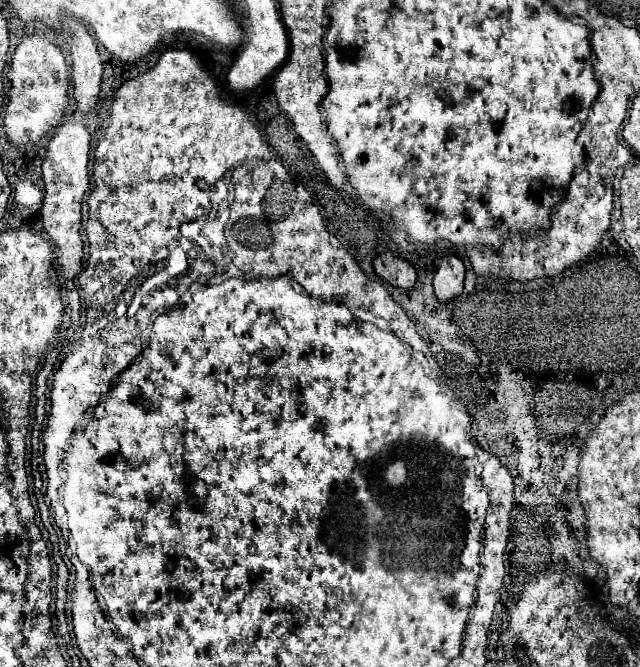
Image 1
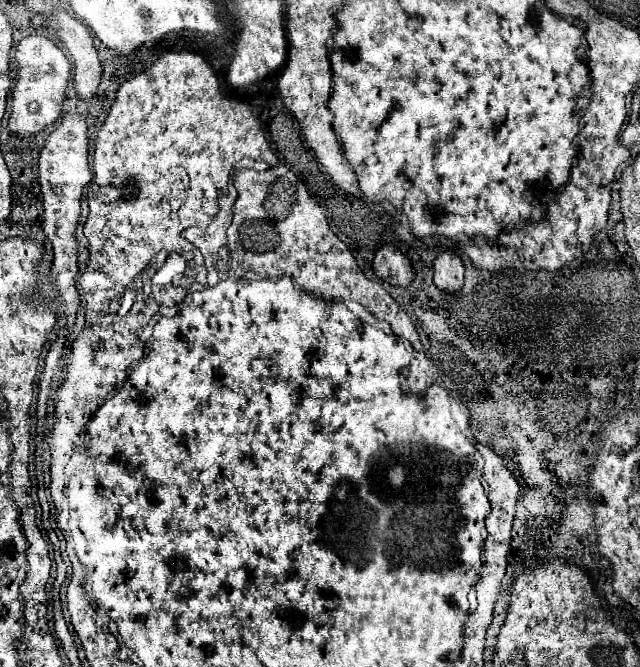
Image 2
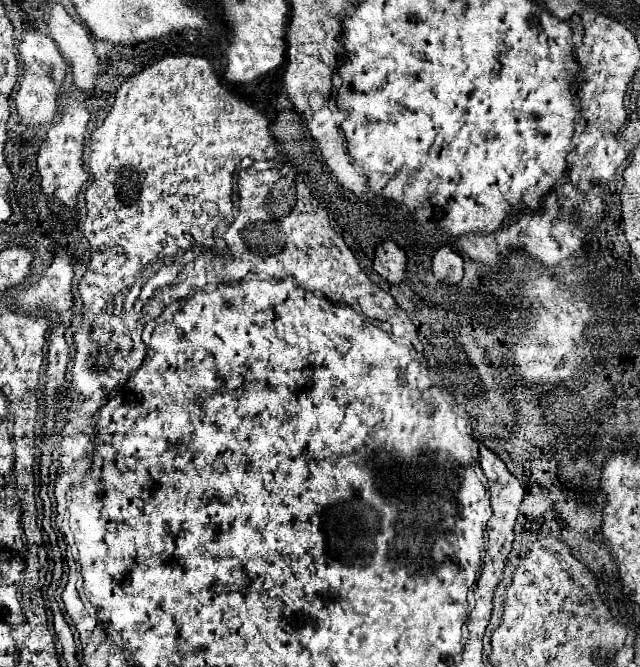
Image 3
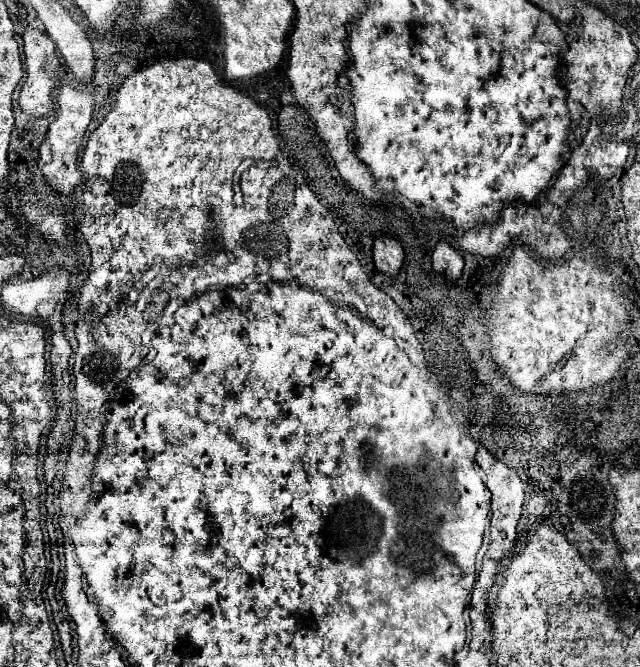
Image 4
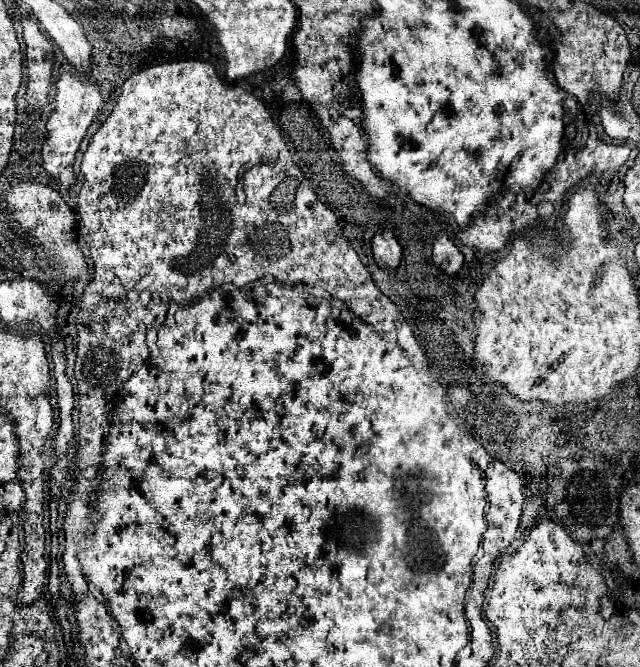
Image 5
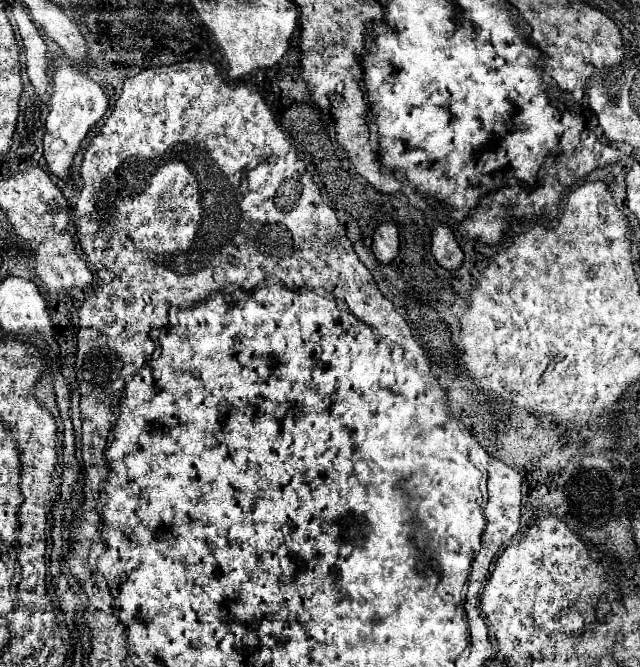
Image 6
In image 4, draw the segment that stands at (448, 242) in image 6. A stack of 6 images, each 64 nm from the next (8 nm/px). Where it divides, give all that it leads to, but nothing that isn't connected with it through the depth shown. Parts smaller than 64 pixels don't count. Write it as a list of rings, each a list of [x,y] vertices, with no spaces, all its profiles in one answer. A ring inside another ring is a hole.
[[[438,242],[432,254],[432,268],[438,274],[444,274],[448,280],[458,280],[462,274],[462,266],[464,266],[462,254],[454,250],[450,244]]]

